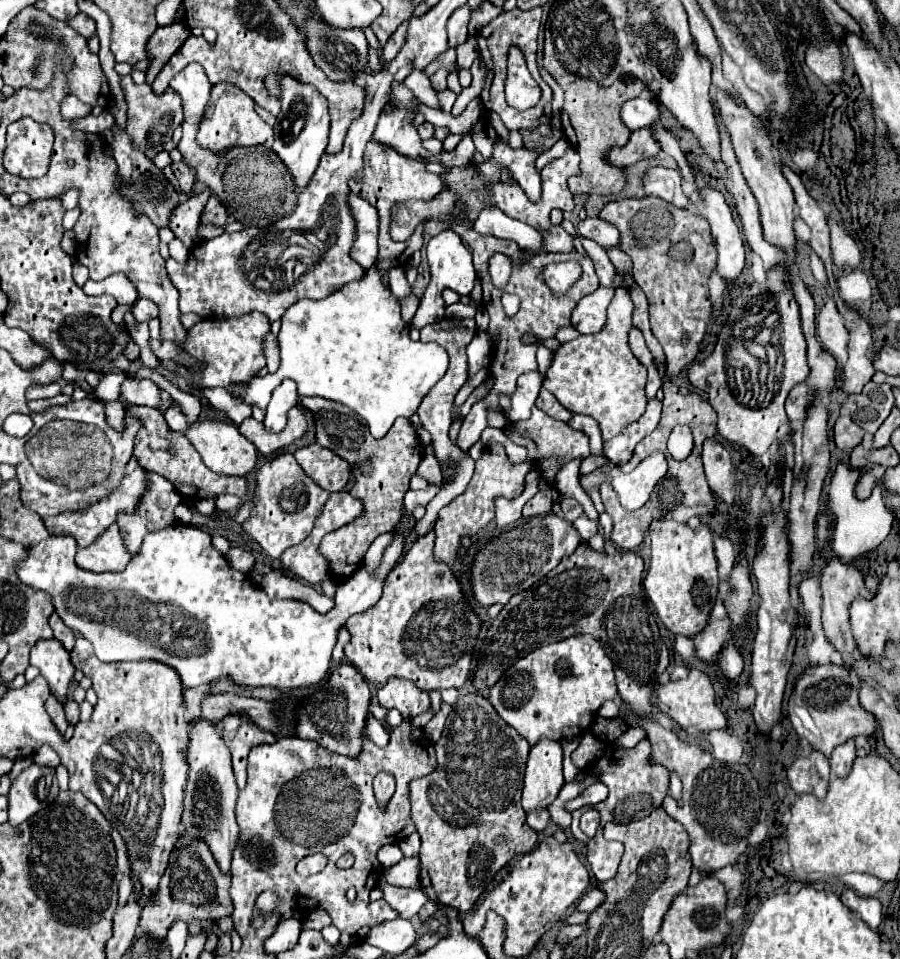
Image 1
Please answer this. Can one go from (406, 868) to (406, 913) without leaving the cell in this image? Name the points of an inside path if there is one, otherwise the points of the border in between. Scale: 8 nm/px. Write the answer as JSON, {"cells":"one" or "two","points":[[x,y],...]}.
{"cells":"two","points":[[383,879],[387,880],[391,885],[397,887],[411,888],[414,890],[418,890],[418,888]]}

